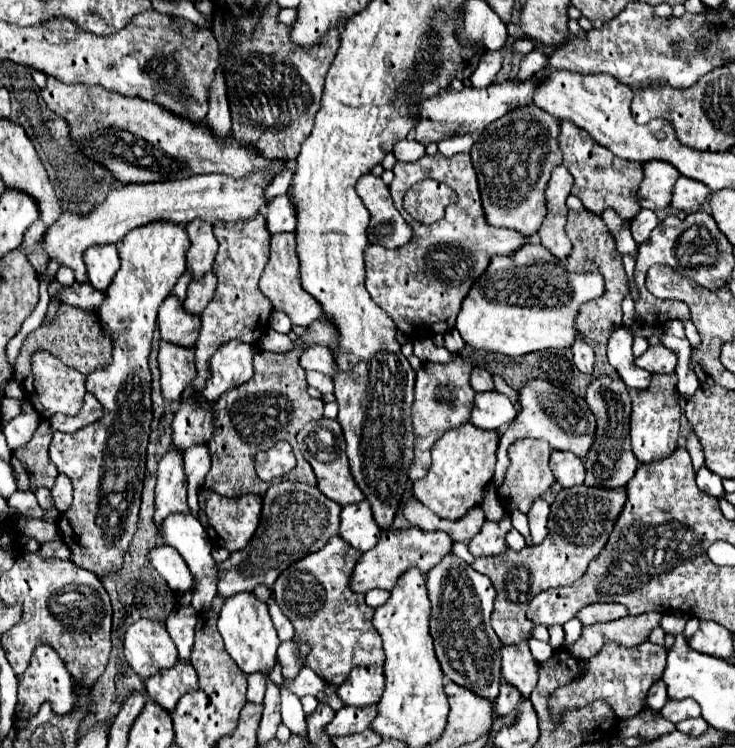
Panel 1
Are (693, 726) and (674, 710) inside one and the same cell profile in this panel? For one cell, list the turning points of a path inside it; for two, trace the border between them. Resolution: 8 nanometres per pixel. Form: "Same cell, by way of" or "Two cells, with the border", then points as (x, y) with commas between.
Two cells, with the border (675, 725), (678, 724), (678, 722), (682, 722), (682, 720), (687, 720), (688, 718), (701, 717)

